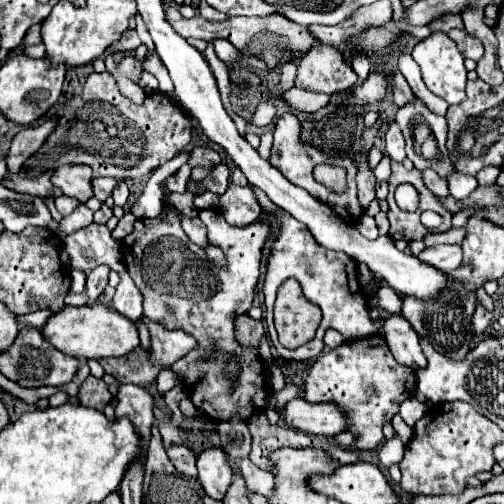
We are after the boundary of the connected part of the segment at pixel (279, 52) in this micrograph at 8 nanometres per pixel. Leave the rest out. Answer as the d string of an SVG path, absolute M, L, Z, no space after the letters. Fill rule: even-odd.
M169 5L167 9L167 19L171 23L171 27L183 37L183 39L189 39L189 37L195 37L195 39L205 39L205 41L211 41L211 39L227 39L229 43L233 43L237 49L243 49L243 47L251 47L261 59L265 65L277 69L281 67L283 63L287 61L297 61L301 59L313 45L313 39L311 39L311 33L307 31L307 27L303 25L297 25L297 23L291 23L289 19L283 19L283 15L267 15L267 17L229 17L227 21L221 21L221 23L213 23L213 21L207 21L203 19L199 13L195 13L191 19L185 19L181 13L179 13L179 5Z

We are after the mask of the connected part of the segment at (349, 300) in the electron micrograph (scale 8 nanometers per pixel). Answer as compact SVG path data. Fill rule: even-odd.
M255 189L255 197L261 201L263 215L273 213L275 221L281 223L281 231L275 237L273 251L271 251L269 261L267 261L267 277L265 277L265 285L263 285L265 307L267 307L267 315L265 315L267 331L269 331L269 339L275 345L277 353L283 359L295 359L295 361L315 359L315 357L321 355L321 351L323 351L323 335L331 327L337 329L347 341L361 339L361 337L371 337L375 333L375 327L371 327L371 319L367 315L367 297L363 295L363 289L357 283L357 265L355 265L355 261L351 261L351 257L349 255L343 255L341 251L327 251L325 247L321 247L319 243L315 243L315 239L309 233L309 229L303 227L303 223L299 223L297 219L293 219L285 211L281 211L279 207L275 207L267 199L267 195L263 195L263 191ZM289 277L293 277L293 279L297 279L301 283L305 297L309 301L317 303L321 307L321 313L323 313L323 319L321 319L321 325L317 329L317 335L307 345L301 345L297 349L285 349L277 341L277 331L273 327L273 317L271 317L277 287L285 279L289 279Z

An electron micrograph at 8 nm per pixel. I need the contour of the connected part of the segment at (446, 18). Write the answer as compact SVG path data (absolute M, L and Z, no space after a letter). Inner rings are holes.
M443 15L443 17L439 17L439 19L435 19L435 23L431 23L429 25L433 31L449 31L449 29L453 29L453 27L457 27L457 29L463 29L463 19L461 19L461 15Z

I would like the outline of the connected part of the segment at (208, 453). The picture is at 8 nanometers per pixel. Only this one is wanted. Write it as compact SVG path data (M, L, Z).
M217 447L213 449L205 449L199 457L197 457L197 467L199 467L199 483L203 485L205 493L211 499L223 501L233 475L231 469L225 461L225 453Z

